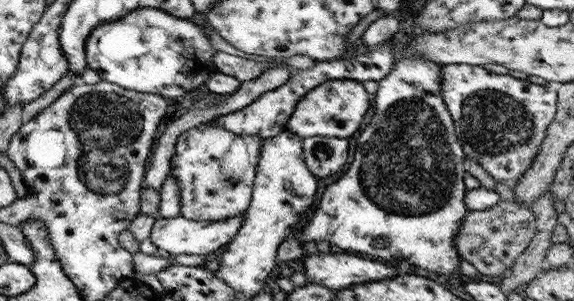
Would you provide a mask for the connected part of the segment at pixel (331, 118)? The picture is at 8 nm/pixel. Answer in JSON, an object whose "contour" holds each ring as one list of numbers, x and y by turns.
{"contour":[[351,79,323,81,298,98,288,119,287,131,300,139,315,136,348,138,360,127,370,105,368,101,368,93,361,82]]}

